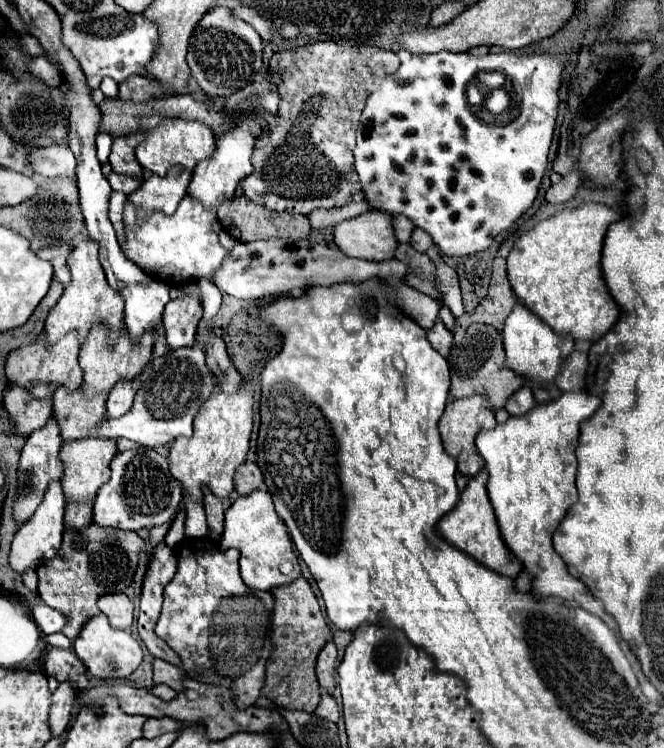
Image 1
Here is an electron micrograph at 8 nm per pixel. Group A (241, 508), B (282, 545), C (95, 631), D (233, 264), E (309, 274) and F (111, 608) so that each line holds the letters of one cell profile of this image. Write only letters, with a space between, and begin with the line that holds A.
A B
C
D E
F

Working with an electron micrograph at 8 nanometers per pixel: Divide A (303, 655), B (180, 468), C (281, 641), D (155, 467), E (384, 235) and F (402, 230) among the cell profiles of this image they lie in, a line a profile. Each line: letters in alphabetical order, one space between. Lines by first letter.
A C
B
D
E
F

